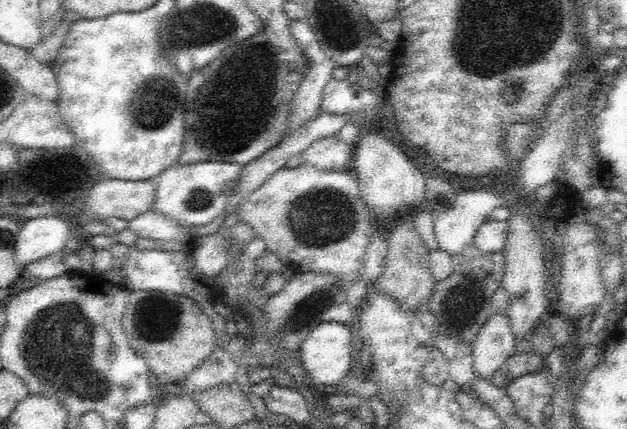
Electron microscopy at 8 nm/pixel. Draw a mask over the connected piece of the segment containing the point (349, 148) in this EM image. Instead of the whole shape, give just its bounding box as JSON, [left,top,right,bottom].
[303,135,354,171]

